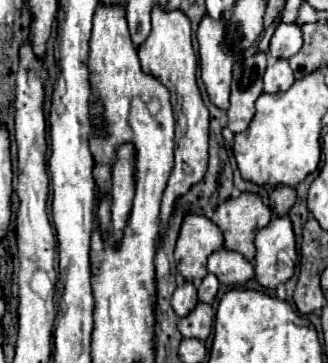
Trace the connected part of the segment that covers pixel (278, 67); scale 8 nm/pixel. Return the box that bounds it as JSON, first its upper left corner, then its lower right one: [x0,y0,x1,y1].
[265,59,295,93]

